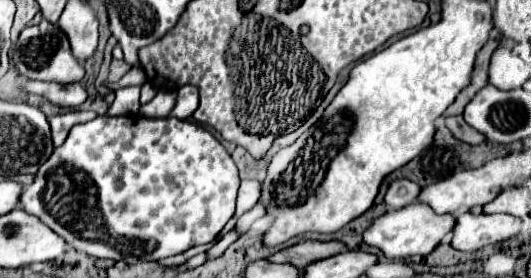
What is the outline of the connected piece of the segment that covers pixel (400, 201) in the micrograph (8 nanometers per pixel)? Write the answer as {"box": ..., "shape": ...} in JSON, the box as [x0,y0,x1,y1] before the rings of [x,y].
{"box":[384,179,420,209],"shape":[[[396,179],[388,187],[388,193],[384,199],[390,209],[402,209],[402,207],[414,203],[418,193],[420,193],[420,187],[416,183],[412,183],[410,179]]]}

